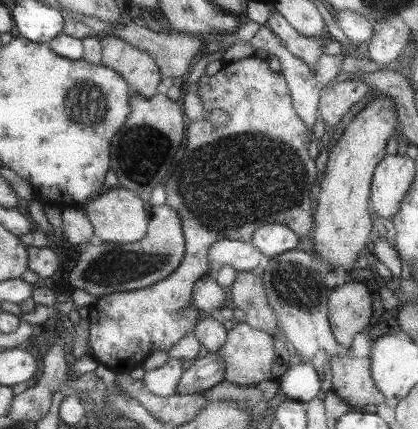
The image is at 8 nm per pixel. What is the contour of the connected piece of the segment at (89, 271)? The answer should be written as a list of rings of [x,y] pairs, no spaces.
[[[167,203],[155,205],[150,214],[152,218],[143,240],[128,244],[95,241],[83,246],[76,266],[69,273],[71,286],[94,296],[109,296],[114,292],[153,287],[173,276],[187,255],[183,219],[179,211]]]

